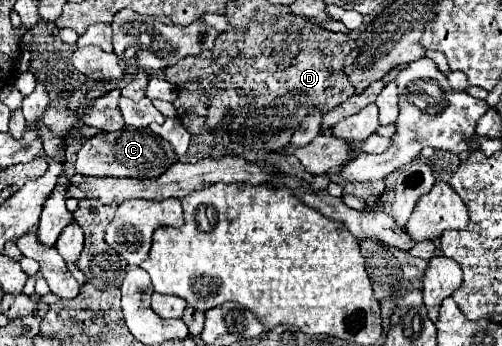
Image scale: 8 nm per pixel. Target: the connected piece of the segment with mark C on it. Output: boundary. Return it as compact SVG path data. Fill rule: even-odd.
M122 128L116 132L104 132L102 136L90 138L78 152L74 172L82 176L114 176L114 178L158 178L172 166L176 154L170 144L164 142L148 128Z

